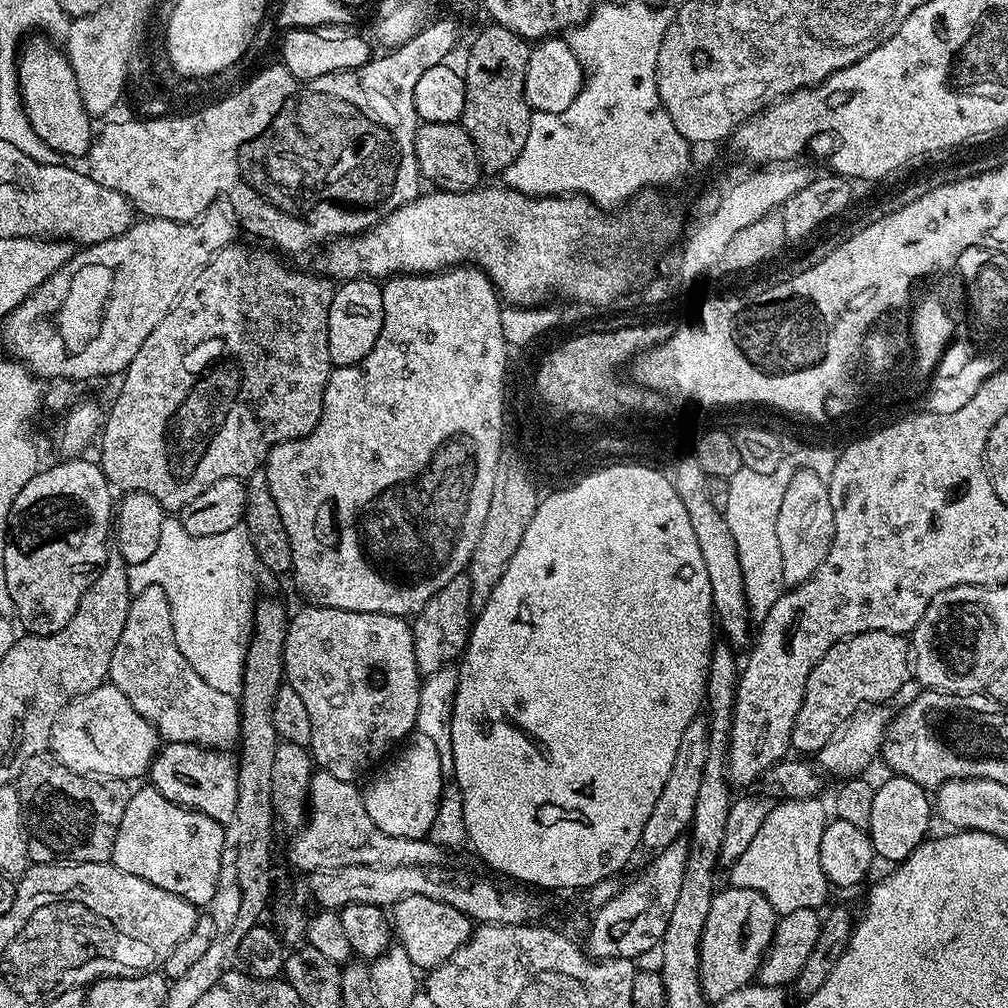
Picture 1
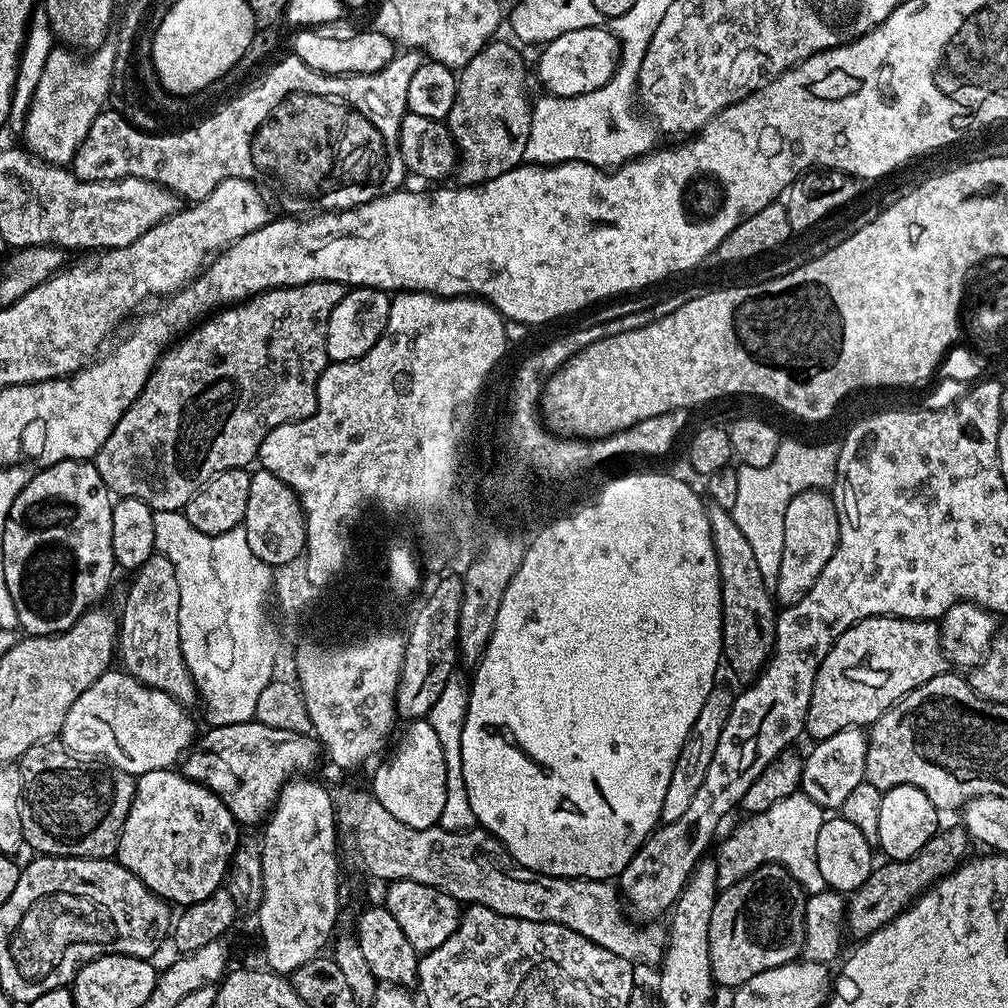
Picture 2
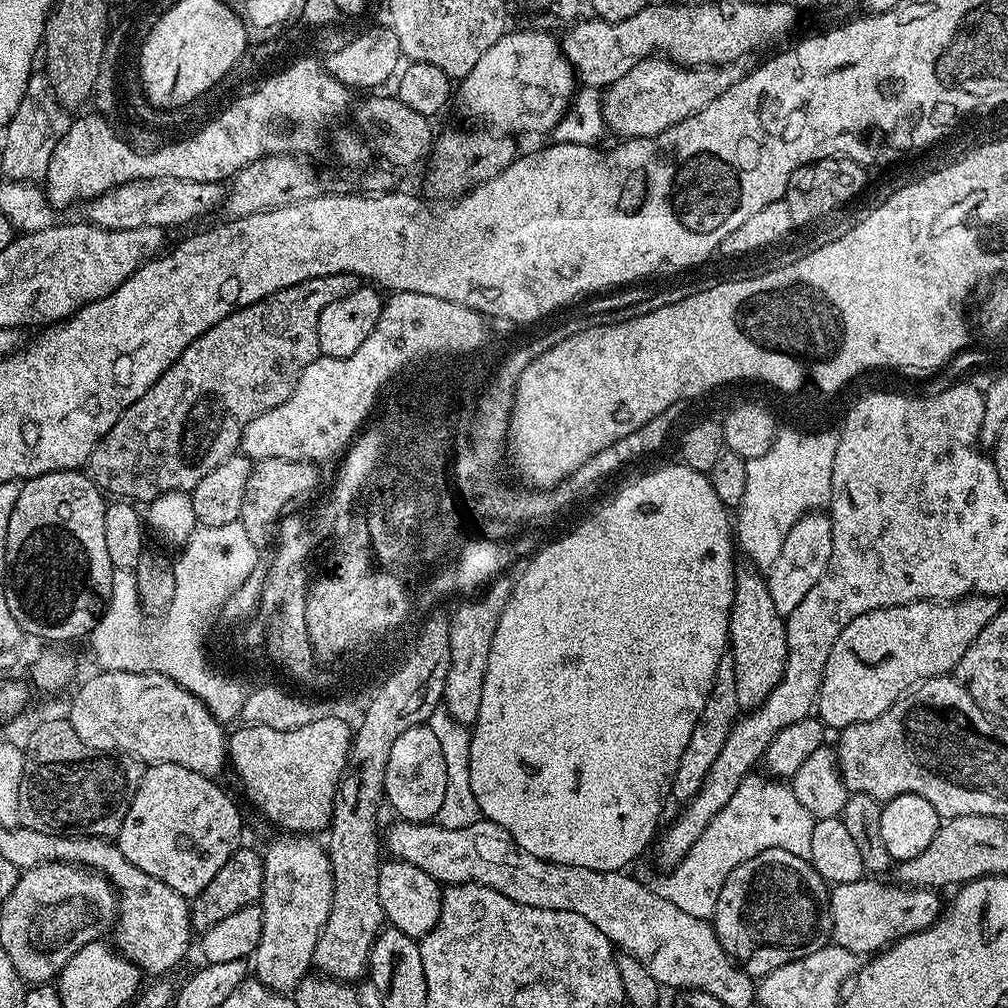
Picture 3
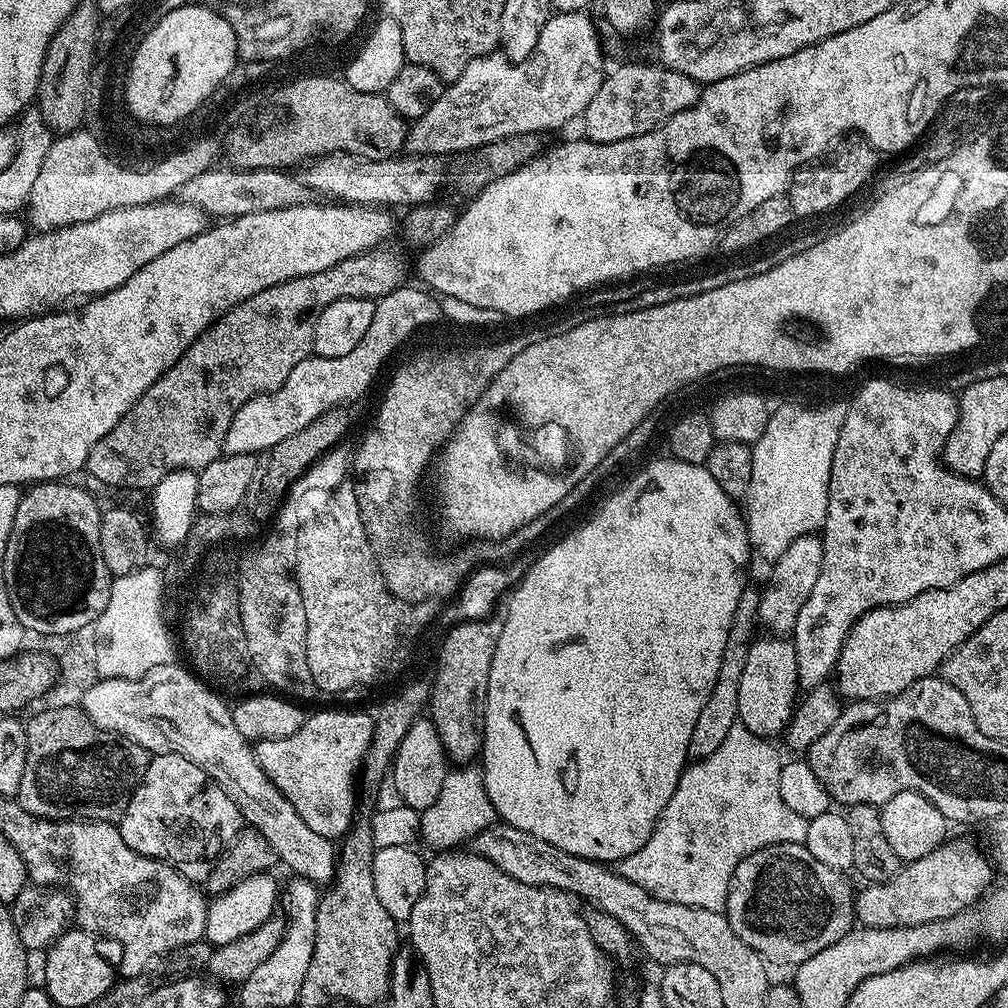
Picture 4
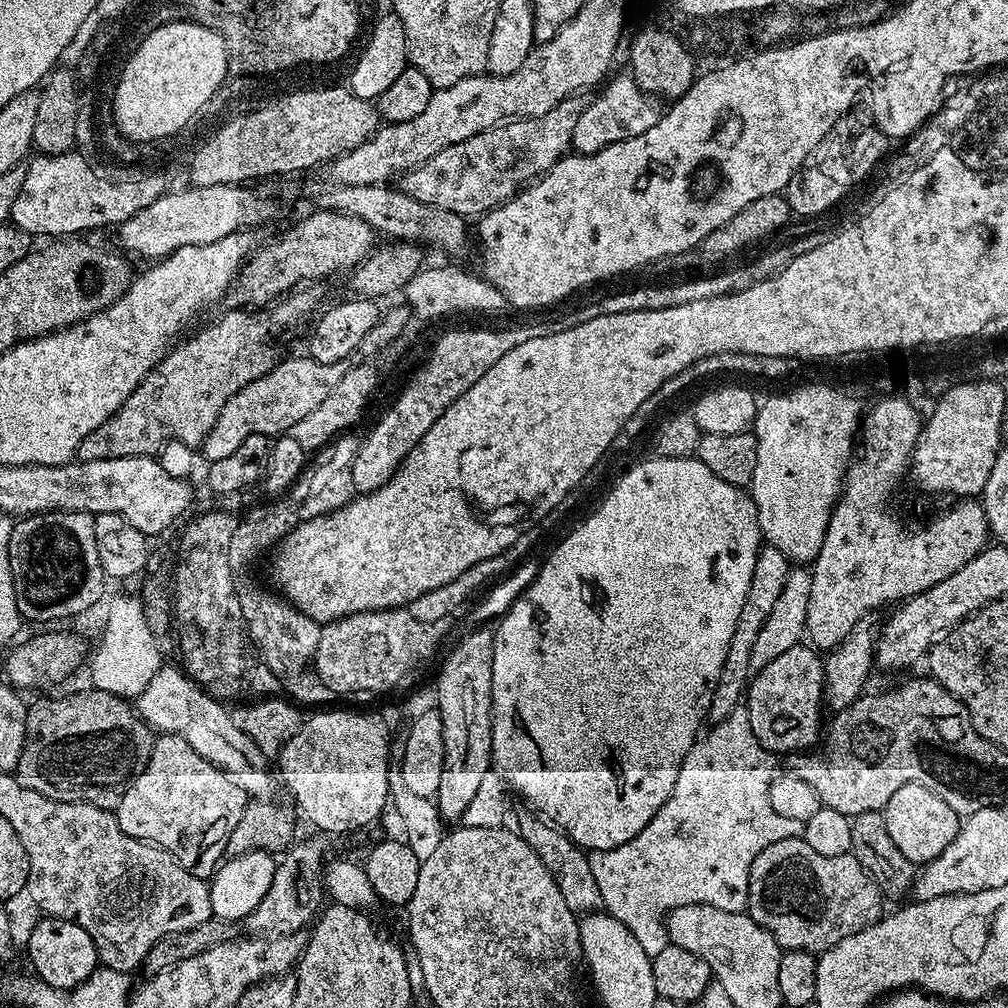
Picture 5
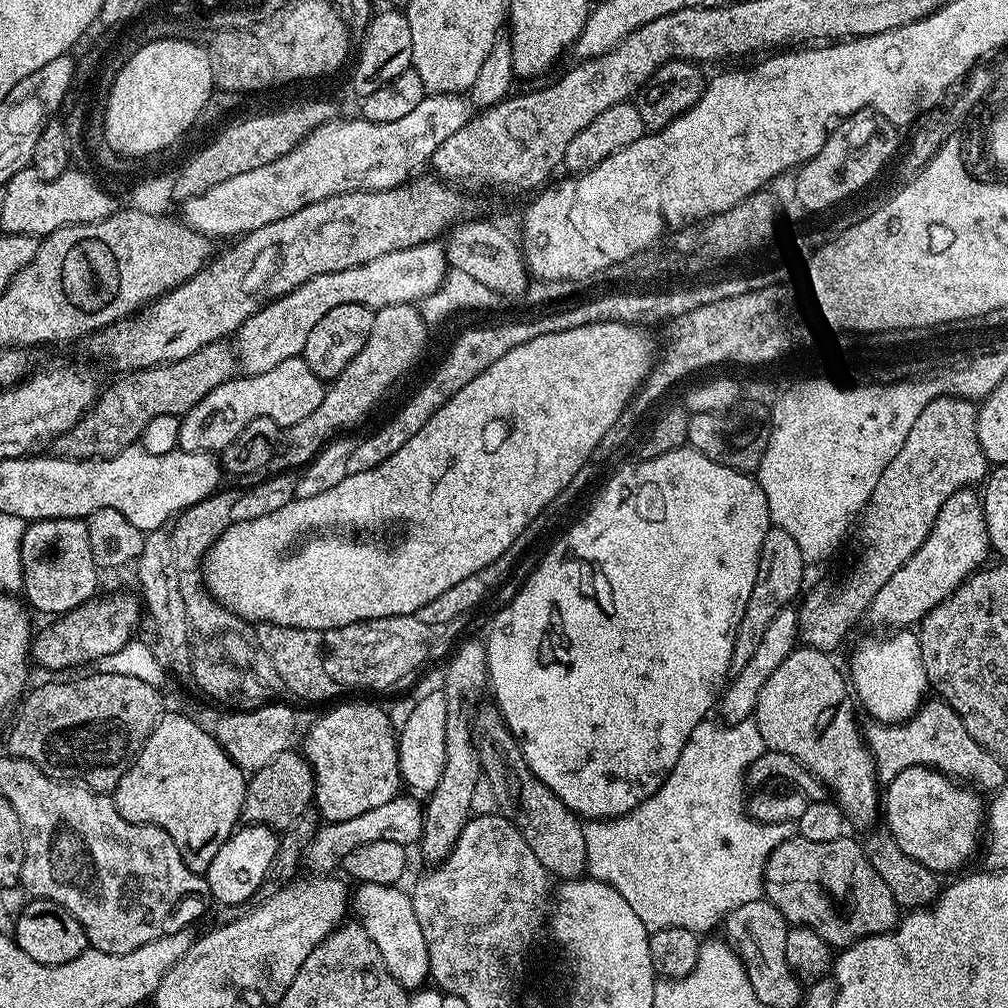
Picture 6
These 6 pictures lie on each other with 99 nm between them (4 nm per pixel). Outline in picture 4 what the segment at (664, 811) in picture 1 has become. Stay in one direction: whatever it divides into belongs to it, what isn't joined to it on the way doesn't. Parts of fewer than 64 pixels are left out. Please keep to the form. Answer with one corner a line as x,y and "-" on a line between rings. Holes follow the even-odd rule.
745,587
742,598
738,602
738,610
734,614
734,622
730,626
730,638
726,638
726,650
722,654
722,666
718,670
718,682
714,682
714,690
706,696
706,706
702,706
702,714
698,714
698,722
694,732
690,734
689,757
693,761
706,758
722,746
726,734
738,723
738,682
742,682
742,670
746,667
746,654
754,639
752,631
758,628
760,614
760,592

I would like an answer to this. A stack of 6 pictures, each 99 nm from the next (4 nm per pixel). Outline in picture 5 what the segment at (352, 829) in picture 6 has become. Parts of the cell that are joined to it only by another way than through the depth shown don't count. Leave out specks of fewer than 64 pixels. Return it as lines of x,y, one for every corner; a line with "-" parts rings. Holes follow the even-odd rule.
293,843
279,857
274,870
274,882
270,882
270,890
266,890
266,898
262,898
262,902
258,902
256,909
249,914
246,928
248,927
252,931
249,933
252,934
299,933
315,921
325,900
319,850
312,844

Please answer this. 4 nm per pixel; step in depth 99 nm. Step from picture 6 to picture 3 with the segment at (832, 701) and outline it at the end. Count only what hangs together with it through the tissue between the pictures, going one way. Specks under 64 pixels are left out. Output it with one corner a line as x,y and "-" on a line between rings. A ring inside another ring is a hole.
740,566
736,570
728,638
730,655
734,658
738,706
742,710
756,710
760,707
760,701
765,700
770,690
774,690
774,686
778,686
778,682
784,676
788,657
788,625
785,617
780,616
778,610
774,610
767,579
755,567
747,567

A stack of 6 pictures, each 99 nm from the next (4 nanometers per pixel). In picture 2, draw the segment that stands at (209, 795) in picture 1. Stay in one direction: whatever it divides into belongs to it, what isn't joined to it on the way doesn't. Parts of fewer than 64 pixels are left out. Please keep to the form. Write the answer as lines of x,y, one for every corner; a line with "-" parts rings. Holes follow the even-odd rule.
254,718
234,726
212,726
207,730
209,732
205,736
203,733
183,757
182,771
185,776
204,784
215,796
222,798
230,814
234,814
236,823
241,826
256,823
259,825
267,821
276,806
276,800
280,797
284,783
301,774
311,773
308,771
315,766
316,755
319,757
322,752
319,743
309,733
274,730
274,726
260,724

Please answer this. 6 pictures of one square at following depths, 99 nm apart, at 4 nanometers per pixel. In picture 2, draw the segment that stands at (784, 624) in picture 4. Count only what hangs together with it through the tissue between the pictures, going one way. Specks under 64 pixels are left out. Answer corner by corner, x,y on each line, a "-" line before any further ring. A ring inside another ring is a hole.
827,491
803,492
793,498
790,506
786,506
782,538
782,567
778,570
778,578
774,585
775,599
781,605
797,604
802,602
802,598
806,598
810,586
814,586
818,574
822,574
826,562
834,558
839,537
840,519
836,501

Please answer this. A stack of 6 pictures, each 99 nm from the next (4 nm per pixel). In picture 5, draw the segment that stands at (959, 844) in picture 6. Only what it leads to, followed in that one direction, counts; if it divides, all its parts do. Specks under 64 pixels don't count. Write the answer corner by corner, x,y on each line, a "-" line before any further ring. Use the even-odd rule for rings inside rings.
917,784
902,786
902,790
890,798
882,811
886,818
886,830
890,838
894,838
894,846
898,846
898,850
902,850
902,854
906,854
906,858
910,858
910,862
917,866
926,865
938,858
954,842
962,825
962,817
950,806
946,806
938,794

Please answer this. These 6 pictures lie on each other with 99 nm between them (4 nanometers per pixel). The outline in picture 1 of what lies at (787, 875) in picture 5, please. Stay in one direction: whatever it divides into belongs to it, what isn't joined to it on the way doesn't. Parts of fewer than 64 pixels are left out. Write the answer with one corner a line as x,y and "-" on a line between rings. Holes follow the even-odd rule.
725,887
717,891
716,897
710,902
710,914
706,914
706,926
700,939
700,985
705,997
715,1002
726,998
726,994
734,994
734,990
746,988
753,983
759,973
760,963
772,945
772,936
776,933
778,914
772,909
770,902
763,893
754,888

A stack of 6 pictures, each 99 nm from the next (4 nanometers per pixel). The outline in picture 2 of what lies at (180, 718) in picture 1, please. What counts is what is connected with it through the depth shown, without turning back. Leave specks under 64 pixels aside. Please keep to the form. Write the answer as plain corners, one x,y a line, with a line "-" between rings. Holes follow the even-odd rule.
154,554
135,573
136,581
128,588
128,597
124,600
124,620
118,624
118,660
123,671
144,684
147,688
157,688
174,697
179,704
192,706
197,703
198,693
196,682
192,679
190,670
184,661
180,635
178,634
178,612
180,610
180,591
178,578
174,574
174,565
163,554

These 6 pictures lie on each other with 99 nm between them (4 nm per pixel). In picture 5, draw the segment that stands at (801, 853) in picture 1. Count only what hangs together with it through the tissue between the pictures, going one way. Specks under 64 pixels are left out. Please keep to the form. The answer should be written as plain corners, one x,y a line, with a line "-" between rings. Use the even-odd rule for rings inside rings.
747,707
735,708
726,719
715,723
712,729
710,728
697,739
696,743
692,745
692,749
686,754
686,758
678,770
678,782
674,782
674,790
670,794
670,798
666,798
666,802
658,810
656,816
648,817
648,825
642,830
642,834
630,838
630,842
626,842
614,850
591,853
588,858
590,870
594,870
594,882
598,882
598,890
602,894
603,911
614,918
618,918
626,926
626,930
630,930
630,934
634,934
634,938
638,938
638,946
642,946
642,950
646,950
646,954
650,957
657,956
660,953
662,947
662,917
665,914
673,912
676,908
690,906
691,904
713,904
718,910
745,911
748,907
748,871
754,862
754,858
758,858
758,854
762,854
762,850
766,850
766,846
770,846
774,842
782,842
786,838
803,837
804,835
803,820
782,818
782,814
777,814
774,811
774,806
770,806
770,782
778,775
777,757
766,751
762,742
758,742
758,738
754,738
754,730
750,730

